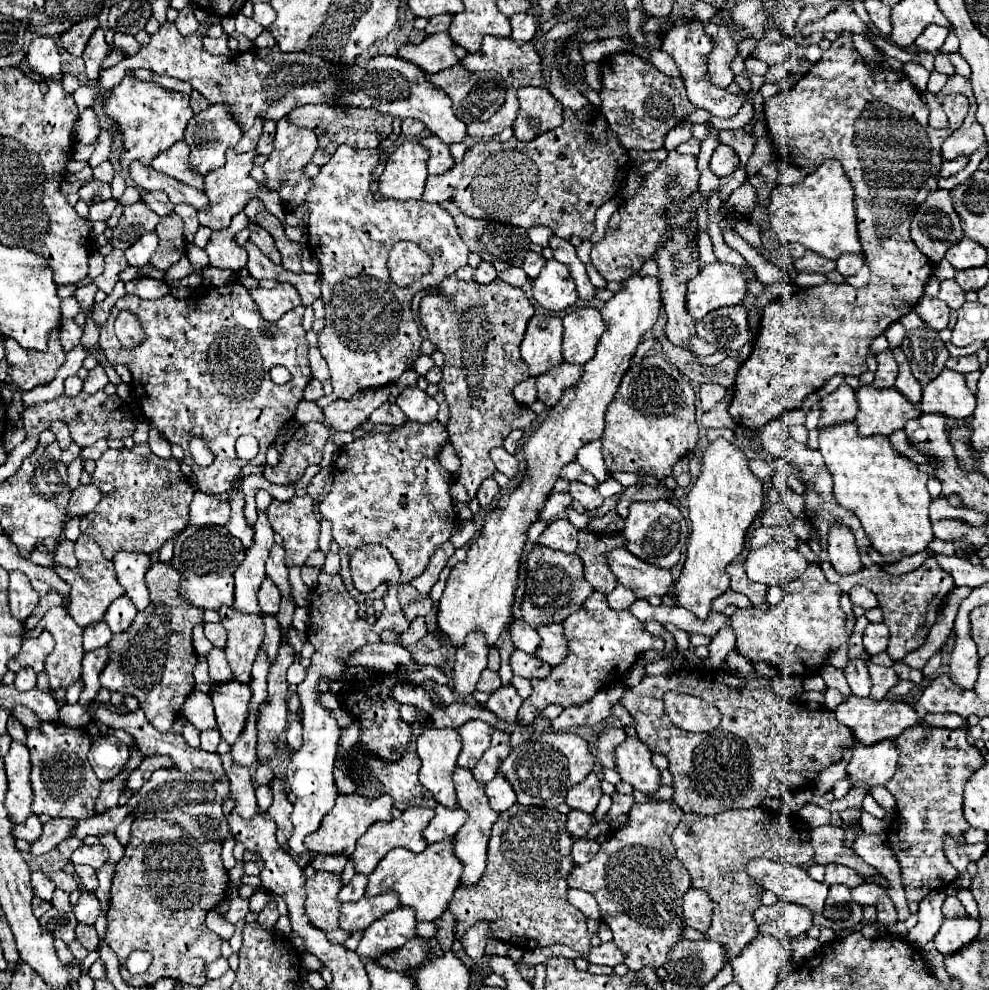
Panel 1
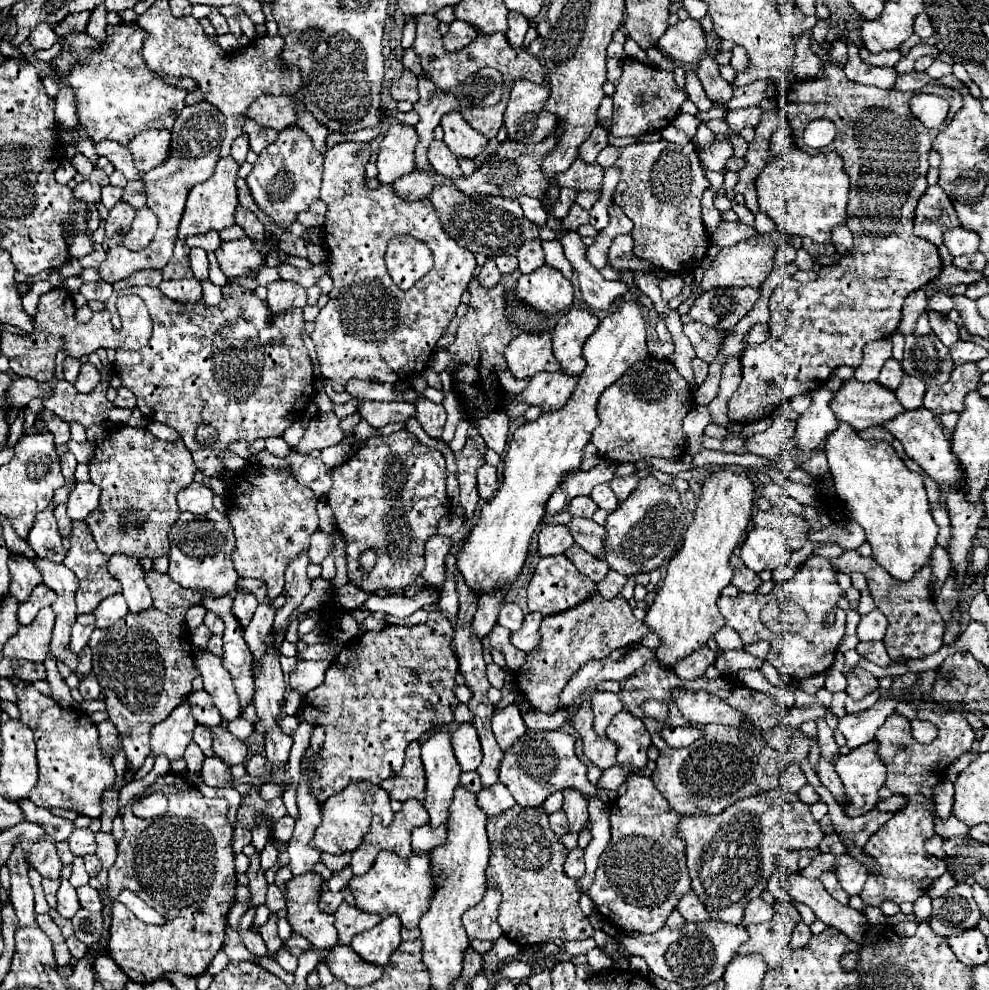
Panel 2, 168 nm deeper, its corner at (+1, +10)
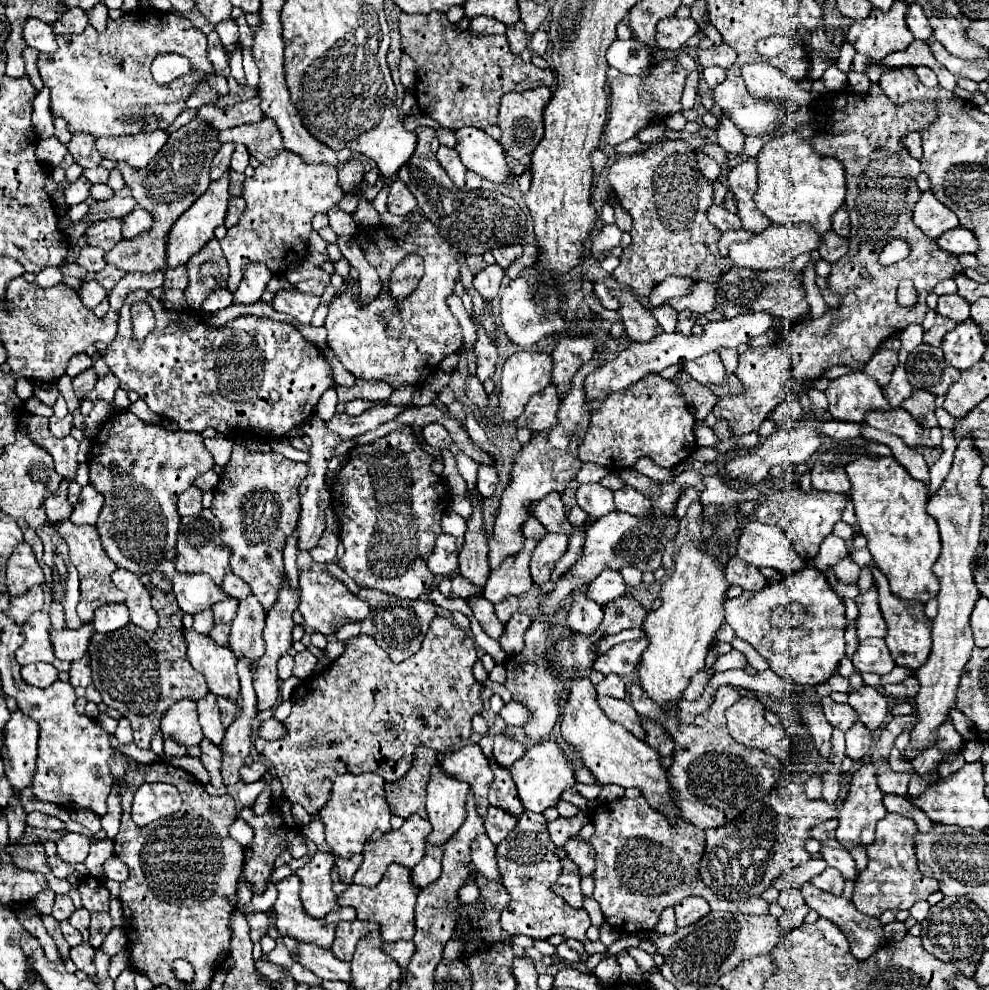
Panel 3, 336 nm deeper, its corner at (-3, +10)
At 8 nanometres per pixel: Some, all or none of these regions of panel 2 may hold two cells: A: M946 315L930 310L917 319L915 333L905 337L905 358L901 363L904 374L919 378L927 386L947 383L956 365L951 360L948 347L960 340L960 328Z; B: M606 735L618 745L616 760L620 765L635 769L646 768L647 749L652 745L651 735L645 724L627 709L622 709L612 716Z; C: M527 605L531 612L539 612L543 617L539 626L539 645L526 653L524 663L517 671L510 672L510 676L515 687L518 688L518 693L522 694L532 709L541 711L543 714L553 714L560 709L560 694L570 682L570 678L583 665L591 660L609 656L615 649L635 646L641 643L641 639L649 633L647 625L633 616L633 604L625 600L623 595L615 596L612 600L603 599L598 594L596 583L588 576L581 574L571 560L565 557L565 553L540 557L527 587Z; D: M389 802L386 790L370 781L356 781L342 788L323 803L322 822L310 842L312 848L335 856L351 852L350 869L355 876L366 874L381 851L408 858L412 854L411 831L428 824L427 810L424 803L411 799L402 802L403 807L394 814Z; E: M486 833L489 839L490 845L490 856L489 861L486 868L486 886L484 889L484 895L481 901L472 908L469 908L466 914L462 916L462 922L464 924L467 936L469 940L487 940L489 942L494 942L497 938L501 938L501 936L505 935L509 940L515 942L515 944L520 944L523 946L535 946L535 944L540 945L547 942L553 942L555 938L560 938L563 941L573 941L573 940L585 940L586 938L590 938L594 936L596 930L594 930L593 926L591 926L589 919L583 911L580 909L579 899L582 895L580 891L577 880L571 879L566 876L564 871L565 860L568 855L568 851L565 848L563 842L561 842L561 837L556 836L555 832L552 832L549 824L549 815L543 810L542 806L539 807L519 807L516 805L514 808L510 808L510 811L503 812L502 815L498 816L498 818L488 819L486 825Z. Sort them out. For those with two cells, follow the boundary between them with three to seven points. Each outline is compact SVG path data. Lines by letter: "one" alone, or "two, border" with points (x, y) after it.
A: two, border (927, 312), (929, 329), (947, 347)
B: one
C: two, border (597, 593), (595, 592), (585, 601), (565, 611), (543, 617)
D: two, border (394, 814), (387, 823), (376, 815), (370, 822), (362, 841), (352, 853)
E: two, border (487, 883), (494, 884), (500, 892), (501, 898), (498, 904), (496, 922), (504, 934)

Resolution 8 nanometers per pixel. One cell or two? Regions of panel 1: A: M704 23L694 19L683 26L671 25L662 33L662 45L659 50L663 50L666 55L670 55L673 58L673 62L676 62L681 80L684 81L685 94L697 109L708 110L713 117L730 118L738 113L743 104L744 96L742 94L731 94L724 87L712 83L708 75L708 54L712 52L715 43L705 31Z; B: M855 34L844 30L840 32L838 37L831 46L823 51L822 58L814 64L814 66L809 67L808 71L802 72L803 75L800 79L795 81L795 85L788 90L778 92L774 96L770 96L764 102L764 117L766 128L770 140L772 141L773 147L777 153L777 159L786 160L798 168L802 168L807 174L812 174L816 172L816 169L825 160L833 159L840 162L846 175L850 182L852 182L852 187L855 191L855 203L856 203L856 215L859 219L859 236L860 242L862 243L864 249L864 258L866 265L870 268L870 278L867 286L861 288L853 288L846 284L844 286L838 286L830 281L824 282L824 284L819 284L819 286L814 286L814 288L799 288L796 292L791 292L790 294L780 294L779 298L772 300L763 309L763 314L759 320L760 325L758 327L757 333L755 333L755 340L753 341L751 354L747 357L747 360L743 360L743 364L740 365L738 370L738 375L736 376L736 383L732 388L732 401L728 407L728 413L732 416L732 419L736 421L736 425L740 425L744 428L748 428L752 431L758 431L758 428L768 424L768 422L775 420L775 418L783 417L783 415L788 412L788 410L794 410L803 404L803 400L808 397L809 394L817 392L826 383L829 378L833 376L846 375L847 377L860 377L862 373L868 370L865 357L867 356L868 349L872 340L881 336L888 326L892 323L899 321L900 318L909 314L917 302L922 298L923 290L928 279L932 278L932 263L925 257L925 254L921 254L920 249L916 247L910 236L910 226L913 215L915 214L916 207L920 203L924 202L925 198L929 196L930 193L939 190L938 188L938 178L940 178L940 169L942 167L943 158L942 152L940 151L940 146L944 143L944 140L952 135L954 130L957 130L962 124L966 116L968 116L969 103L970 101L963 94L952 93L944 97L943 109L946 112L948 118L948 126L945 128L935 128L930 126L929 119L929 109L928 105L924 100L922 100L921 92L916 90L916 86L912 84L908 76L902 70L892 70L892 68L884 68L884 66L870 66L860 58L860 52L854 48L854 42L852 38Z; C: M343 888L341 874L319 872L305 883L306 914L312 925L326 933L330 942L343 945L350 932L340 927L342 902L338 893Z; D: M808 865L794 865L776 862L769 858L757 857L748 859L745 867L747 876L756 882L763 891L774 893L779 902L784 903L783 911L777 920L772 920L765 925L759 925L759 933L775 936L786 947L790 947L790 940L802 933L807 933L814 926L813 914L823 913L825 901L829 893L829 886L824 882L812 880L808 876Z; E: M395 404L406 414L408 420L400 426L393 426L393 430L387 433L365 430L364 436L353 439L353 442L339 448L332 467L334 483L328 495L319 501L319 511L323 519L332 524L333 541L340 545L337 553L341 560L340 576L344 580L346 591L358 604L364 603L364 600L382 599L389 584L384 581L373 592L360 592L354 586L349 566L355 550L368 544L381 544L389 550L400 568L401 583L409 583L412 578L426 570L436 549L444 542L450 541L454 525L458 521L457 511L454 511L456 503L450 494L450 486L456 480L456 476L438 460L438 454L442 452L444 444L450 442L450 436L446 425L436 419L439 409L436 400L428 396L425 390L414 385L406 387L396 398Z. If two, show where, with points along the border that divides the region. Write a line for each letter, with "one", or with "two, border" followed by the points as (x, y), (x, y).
A: one
B: one
C: one
D: two, border (784, 903), (787, 901), (800, 903), (813, 913)
E: two, border (408, 419), (420, 423), (435, 419)

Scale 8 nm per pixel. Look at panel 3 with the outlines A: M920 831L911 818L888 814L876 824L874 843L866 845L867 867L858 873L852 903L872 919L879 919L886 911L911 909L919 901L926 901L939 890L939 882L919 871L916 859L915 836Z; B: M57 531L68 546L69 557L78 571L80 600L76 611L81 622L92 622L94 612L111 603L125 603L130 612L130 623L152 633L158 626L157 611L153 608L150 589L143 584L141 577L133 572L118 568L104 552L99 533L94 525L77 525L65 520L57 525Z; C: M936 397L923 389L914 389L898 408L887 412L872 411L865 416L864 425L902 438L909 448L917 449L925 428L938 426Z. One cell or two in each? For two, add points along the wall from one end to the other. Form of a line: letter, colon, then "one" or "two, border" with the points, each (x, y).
A: one
B: two, border (117, 567), (110, 574), (110, 579), (124, 593), (125, 602)
C: two, border (900, 407), (906, 409), (925, 427)

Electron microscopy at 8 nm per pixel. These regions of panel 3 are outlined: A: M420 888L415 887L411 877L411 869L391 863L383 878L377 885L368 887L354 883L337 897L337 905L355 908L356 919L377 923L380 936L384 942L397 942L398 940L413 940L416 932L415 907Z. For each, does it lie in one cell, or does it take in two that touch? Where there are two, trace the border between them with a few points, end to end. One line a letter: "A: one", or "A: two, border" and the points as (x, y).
A: one

